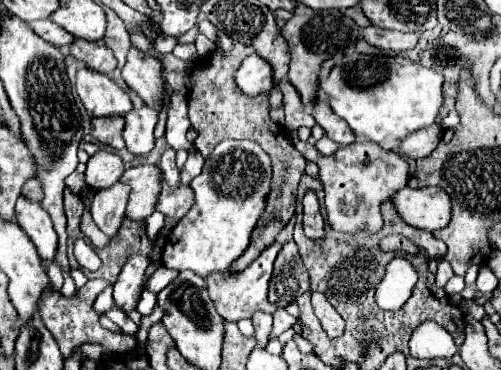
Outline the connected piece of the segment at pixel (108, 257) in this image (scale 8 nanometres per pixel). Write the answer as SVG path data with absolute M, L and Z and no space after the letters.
M124 218L122 228L112 238L112 244L108 248L98 250L98 256L102 260L102 266L96 272L90 272L88 278L104 278L106 282L114 284L128 256L132 256L132 254L150 256L150 250L154 250L154 246L158 242L160 240L150 242L146 238L144 222L132 222L132 220Z

